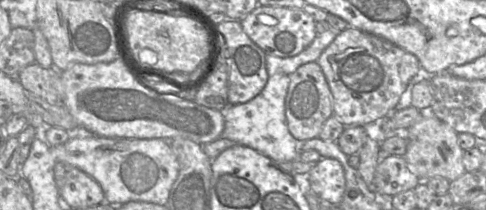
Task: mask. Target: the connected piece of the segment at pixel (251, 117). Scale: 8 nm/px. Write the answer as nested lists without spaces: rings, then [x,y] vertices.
[[[330,29],[318,34],[313,42],[296,56],[279,58],[266,55],[268,81],[264,89],[252,100],[228,105],[221,112],[224,117],[224,130],[221,137],[256,150],[276,162],[288,162],[298,159],[301,154],[300,143],[291,135],[285,115],[285,99],[290,84],[290,76],[300,66],[316,62],[322,52],[333,42],[341,31]]]

